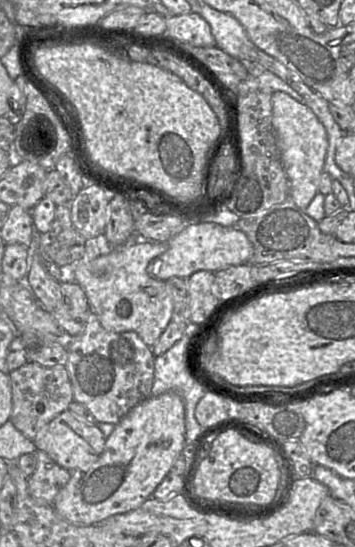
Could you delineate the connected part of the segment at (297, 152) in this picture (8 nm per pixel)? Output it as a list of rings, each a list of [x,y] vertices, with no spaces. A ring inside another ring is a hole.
[[[274,92],[271,97],[272,125],[283,169],[290,183],[290,197],[300,209],[305,210],[318,193],[318,183],[324,172],[328,148],[327,132],[317,116],[305,104],[284,92]]]

